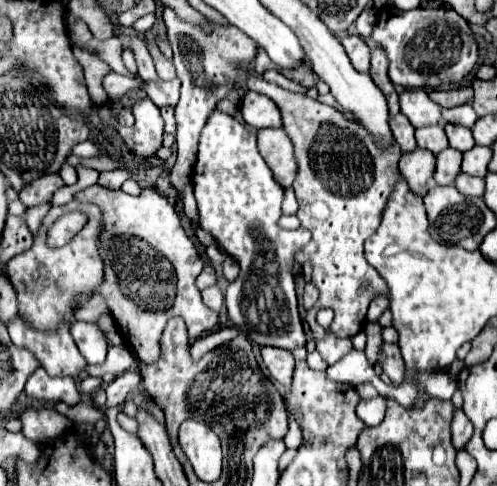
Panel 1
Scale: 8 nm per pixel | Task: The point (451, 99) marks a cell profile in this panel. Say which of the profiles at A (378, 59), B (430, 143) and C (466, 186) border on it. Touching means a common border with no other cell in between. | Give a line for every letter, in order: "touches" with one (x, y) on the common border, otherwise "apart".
A: apart
B: apart
C: apart

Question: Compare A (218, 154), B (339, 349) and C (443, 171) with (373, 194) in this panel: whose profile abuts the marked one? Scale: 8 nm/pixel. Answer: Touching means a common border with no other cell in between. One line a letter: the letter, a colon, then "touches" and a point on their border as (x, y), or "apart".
A: touches (305, 245)
B: touches (333, 334)
C: apart

